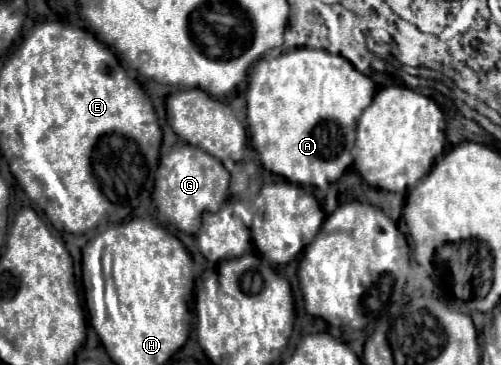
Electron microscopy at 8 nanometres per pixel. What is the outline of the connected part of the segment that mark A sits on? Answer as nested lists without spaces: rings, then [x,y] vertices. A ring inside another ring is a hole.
[[[293,49],[293,51],[287,51],[287,53],[281,53],[279,57],[275,59],[259,59],[253,67],[253,73],[251,73],[251,79],[249,79],[249,89],[247,89],[247,123],[249,123],[249,133],[251,133],[251,145],[253,149],[259,153],[259,159],[263,163],[263,167],[271,173],[277,173],[277,175],[283,175],[285,179],[293,181],[293,183],[299,183],[299,185],[311,185],[311,187],[317,187],[317,189],[327,189],[331,187],[337,179],[343,177],[343,173],[347,171],[347,167],[353,163],[353,145],[355,145],[355,127],[357,127],[357,119],[359,115],[363,113],[363,109],[371,103],[375,95],[375,83],[365,77],[363,73],[359,73],[347,59],[343,59],[341,55],[333,55],[329,51],[323,51],[323,49]]]

